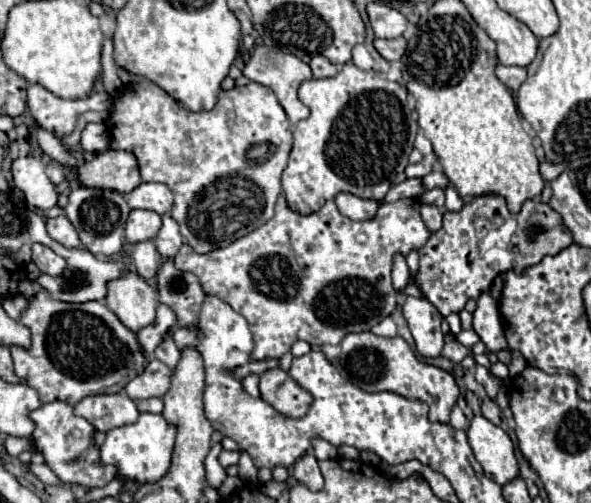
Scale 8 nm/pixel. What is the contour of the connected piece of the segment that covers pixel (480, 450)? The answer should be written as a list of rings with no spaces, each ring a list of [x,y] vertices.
[[[476,415],[472,417],[466,435],[468,445],[488,479],[496,481],[498,485],[506,485],[518,477],[514,445],[504,429],[486,421],[482,415]]]

